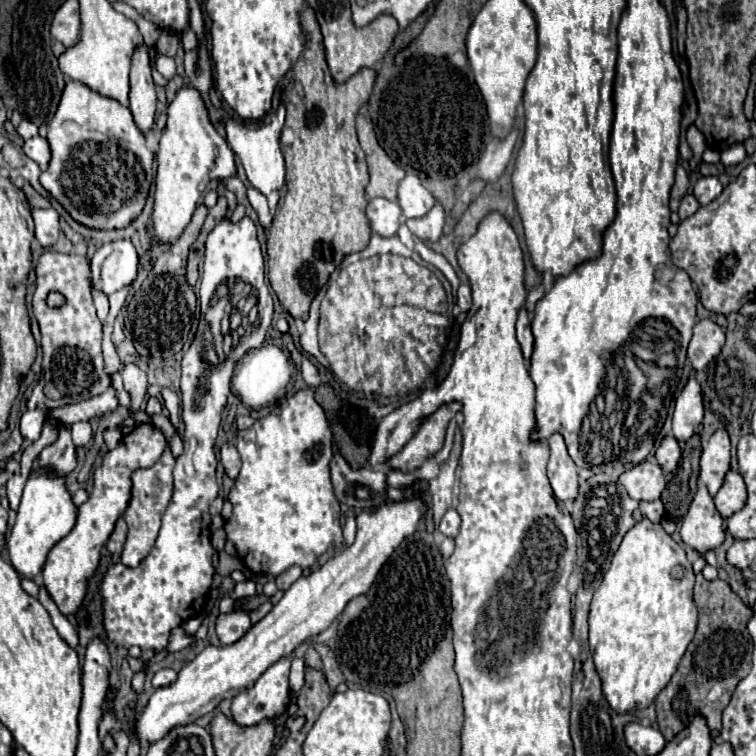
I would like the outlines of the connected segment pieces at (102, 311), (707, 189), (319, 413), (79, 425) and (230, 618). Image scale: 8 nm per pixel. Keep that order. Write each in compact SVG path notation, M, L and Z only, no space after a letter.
M90 282L90 292L92 292L92 298L94 298L94 306L98 310L98 318L104 322L106 314L108 314L108 296L104 292L100 292L100 290L96 290L92 282Z
M704 176L694 186L694 196L702 206L710 204L716 196L720 196L720 192L722 192L722 184L718 182L716 176Z
M304 388L282 398L268 416L254 422L254 426L240 430L236 436L236 448L242 456L242 470L228 494L234 510L224 524L224 530L226 538L236 546L236 554L248 570L276 578L294 564L302 566L304 570L312 568L330 546L342 546L340 502L334 496L330 480L330 460L334 454L332 432L324 410L314 400L312 388Z
M76 422L74 432L72 432L74 446L86 446L92 440L92 428L88 422Z
M246 612L220 614L216 622L216 634L224 646L238 642L250 628L252 628L252 622Z

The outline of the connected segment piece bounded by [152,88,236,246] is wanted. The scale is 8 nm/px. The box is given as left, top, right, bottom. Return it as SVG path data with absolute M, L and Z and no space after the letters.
M182 88L168 108L168 124L160 136L156 170L156 192L152 224L160 244L170 246L178 240L186 224L190 222L196 204L210 184L210 180L230 178L236 174L234 154L226 140L216 132L208 120L208 112L202 96L194 88Z

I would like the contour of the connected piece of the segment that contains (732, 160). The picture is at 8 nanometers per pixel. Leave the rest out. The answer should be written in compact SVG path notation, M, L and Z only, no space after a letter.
M743 143L734 144L721 152L720 161L725 166L741 163L747 157Z

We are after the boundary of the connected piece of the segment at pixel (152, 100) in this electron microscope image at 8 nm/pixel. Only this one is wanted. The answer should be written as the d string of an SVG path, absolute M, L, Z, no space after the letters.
M146 44L138 46L132 54L130 110L138 128L146 134L152 128L156 114L156 90L150 74L150 56Z

